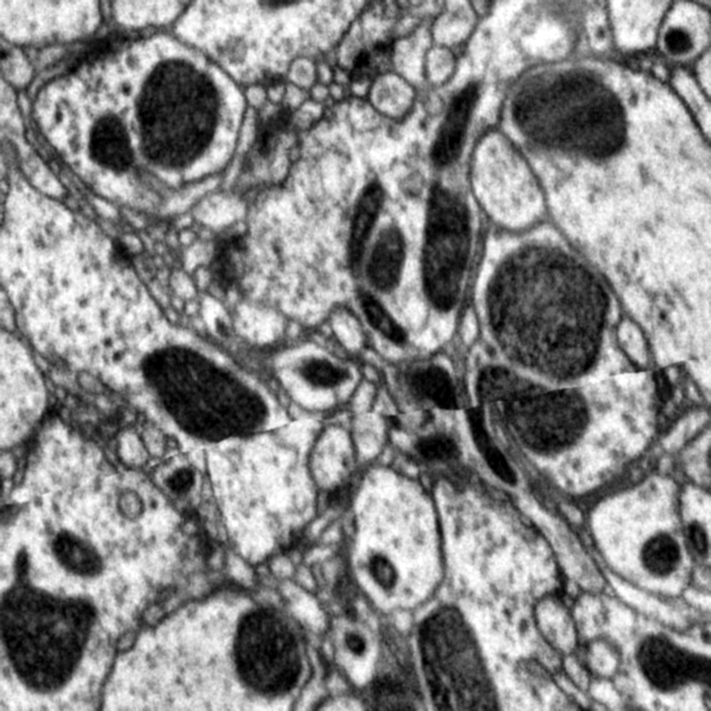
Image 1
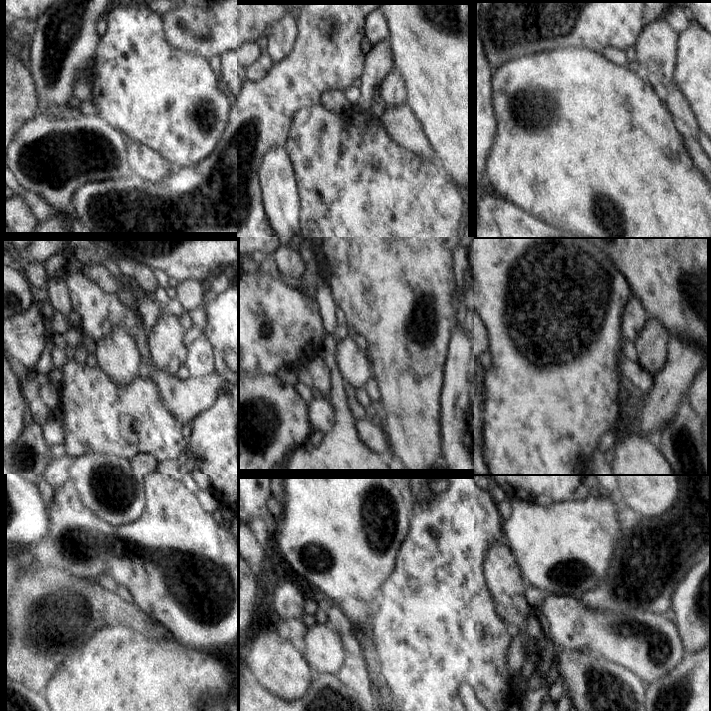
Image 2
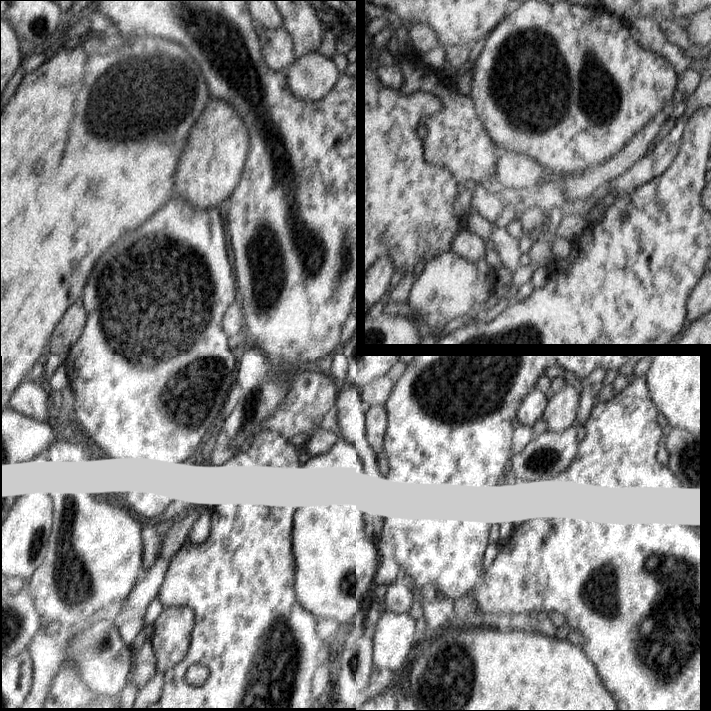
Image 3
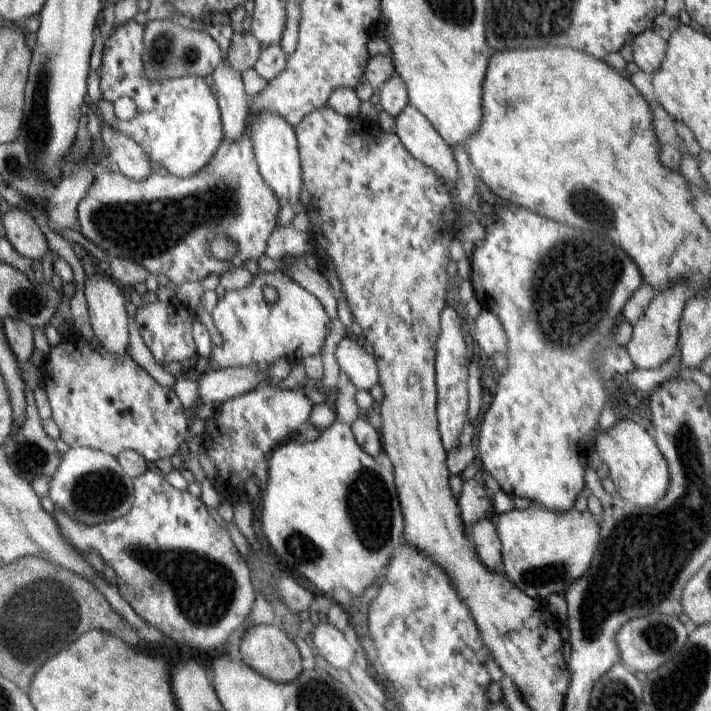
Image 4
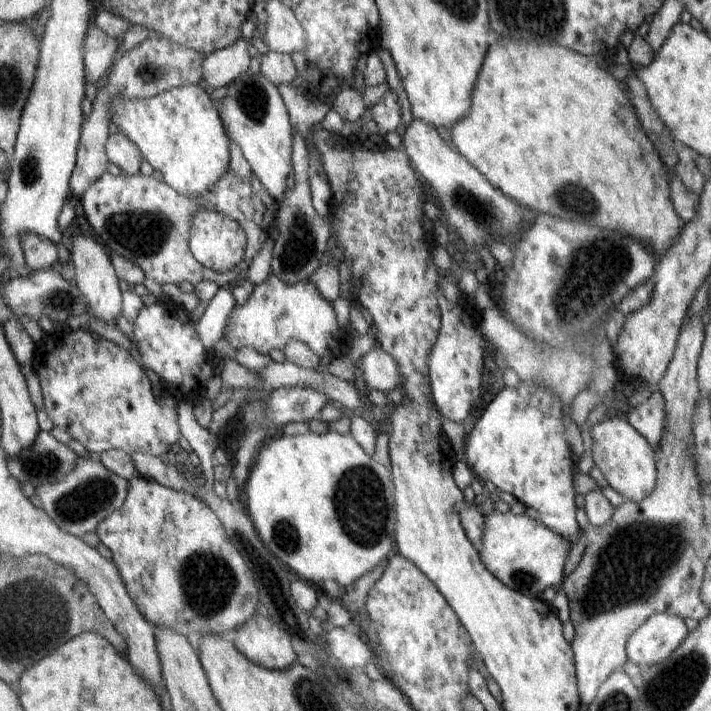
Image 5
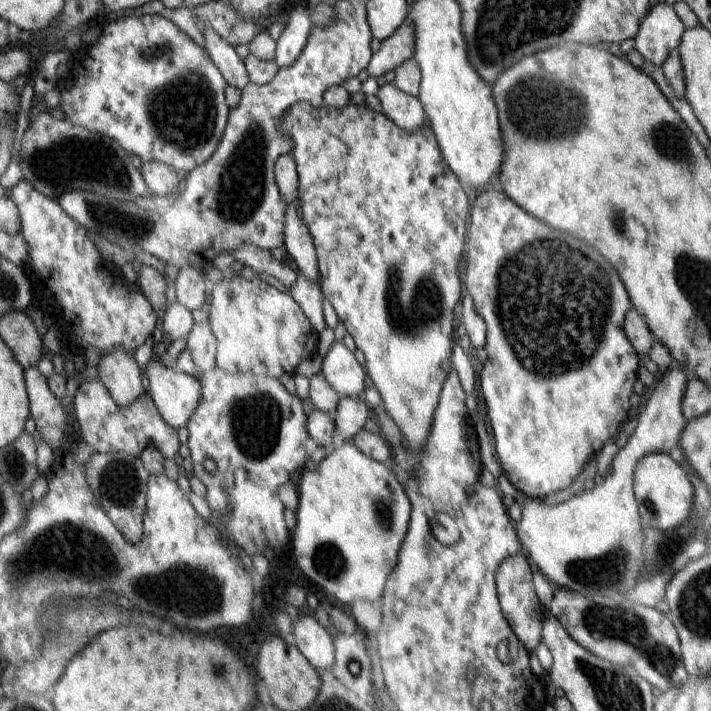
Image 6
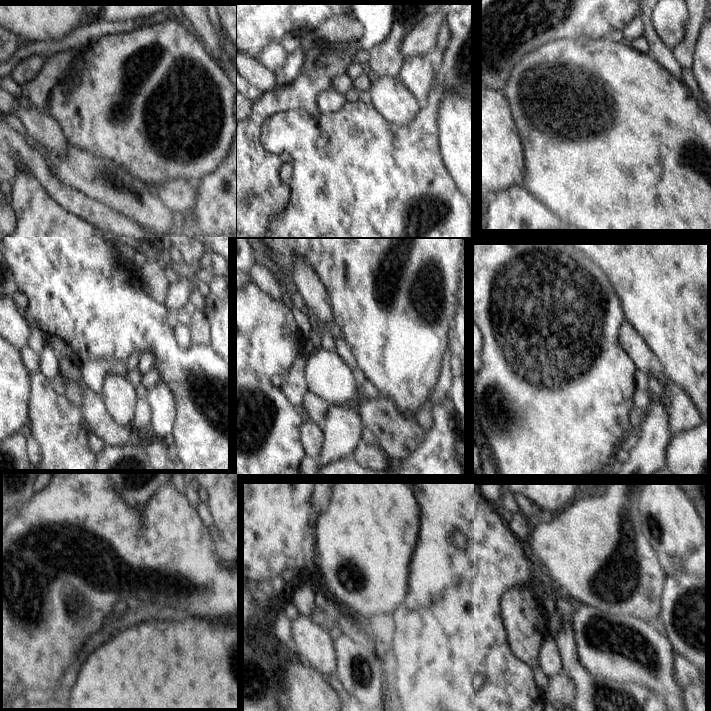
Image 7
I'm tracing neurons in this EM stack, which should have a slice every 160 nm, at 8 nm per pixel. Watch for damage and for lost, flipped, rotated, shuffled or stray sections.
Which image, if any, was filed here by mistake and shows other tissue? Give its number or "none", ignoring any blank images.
none

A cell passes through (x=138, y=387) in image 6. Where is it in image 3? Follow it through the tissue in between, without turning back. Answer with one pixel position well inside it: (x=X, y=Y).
(x=561, y=411)

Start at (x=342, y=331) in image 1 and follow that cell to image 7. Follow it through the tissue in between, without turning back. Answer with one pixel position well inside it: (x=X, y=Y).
(x=309, y=284)

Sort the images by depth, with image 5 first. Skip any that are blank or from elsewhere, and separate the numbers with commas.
5, 4, 2, 6, 7, 3, 1

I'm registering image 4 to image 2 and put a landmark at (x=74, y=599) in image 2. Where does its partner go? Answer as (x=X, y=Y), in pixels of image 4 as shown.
(x=68, y=599)

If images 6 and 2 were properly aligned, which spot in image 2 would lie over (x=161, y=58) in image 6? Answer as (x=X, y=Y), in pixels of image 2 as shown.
(x=166, y=53)

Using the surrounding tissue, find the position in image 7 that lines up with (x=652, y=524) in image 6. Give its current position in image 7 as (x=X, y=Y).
(x=645, y=535)

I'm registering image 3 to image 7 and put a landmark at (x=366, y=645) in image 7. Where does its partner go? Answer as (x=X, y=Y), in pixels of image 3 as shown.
(x=351, y=646)

